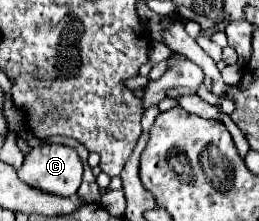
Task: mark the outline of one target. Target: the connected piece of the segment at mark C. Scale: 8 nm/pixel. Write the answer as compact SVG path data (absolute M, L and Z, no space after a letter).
M36 146L24 156L18 178L38 190L72 196L82 182L82 162L78 152L70 146Z

